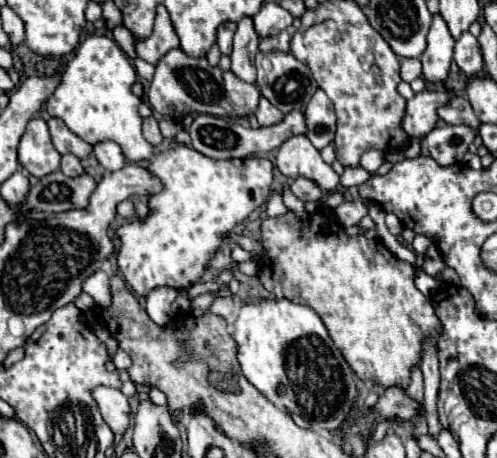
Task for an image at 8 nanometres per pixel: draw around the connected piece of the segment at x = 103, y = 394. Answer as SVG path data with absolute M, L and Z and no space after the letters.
M98 386L94 392L94 400L98 402L98 408L102 412L104 422L110 426L110 430L118 436L122 436L130 426L130 404L128 398L116 390Z

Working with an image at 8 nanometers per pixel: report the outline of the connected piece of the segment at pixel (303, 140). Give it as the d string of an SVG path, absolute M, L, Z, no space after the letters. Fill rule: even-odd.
M300 134L288 138L276 156L276 166L286 178L306 178L312 180L322 192L334 192L338 188L340 176L326 164L320 152L310 144L310 140Z

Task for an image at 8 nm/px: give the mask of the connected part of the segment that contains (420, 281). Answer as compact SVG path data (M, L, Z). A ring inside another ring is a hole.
M416 270L416 288L424 294L424 296L430 296L436 288L438 288L438 280L436 278L430 278L426 272L422 270Z

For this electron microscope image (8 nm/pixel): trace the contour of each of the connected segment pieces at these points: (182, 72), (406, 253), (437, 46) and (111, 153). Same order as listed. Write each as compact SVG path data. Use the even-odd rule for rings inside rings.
M180 48L170 50L156 66L154 78L148 90L148 102L152 110L170 114L210 114L210 116L250 116L256 112L260 92L254 84L246 84L234 78L232 72L222 72L218 66L210 66L206 58L190 58Z
M370 204L368 208L370 208L370 216L374 216L372 220L374 220L374 224L376 224L376 232L378 232L380 242L382 242L396 258L414 264L414 262L416 262L416 254L414 254L412 250L408 250L406 246L402 246L402 244L388 232L388 228L386 228L386 224L384 224L384 212L382 212L382 208L378 208L376 204Z
M440 14L432 18L432 28L428 34L428 46L424 54L420 56L422 62L422 76L426 82L442 86L450 72L452 62L452 50L454 50L454 38L448 32L446 22Z
M98 142L94 146L94 156L108 172L116 172L124 166L122 150L118 150L118 144L114 144L114 142Z

